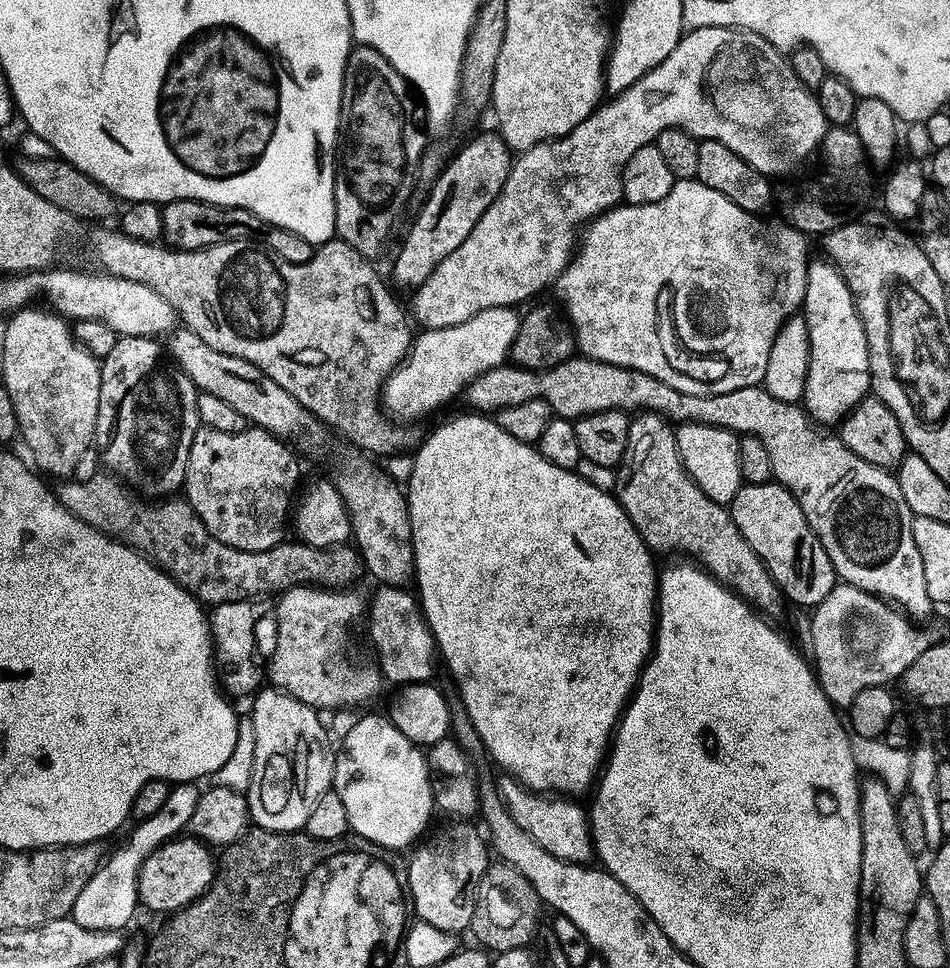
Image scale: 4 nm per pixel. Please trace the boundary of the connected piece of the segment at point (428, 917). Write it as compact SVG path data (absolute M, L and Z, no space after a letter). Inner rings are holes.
M475 823L449 824L452 825L441 832L433 831L411 853L413 856L408 860L409 880L406 888L410 893L410 904L415 915L416 912L420 915L417 916L419 923L434 926L434 930L461 934L460 932L467 933L474 922L476 894L490 867L490 848L481 829L475 828Z

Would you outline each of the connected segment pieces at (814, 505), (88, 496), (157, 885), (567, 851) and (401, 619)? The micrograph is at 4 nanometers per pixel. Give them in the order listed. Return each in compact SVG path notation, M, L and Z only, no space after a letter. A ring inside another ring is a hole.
M573 358L562 366L549 368L547 372L531 372L515 366L495 368L473 380L466 389L467 396L468 404L472 407L469 409L480 414L495 414L510 406L526 406L526 402L545 400L553 417L573 422L581 420L584 416L603 412L629 414L652 412L656 416L663 416L676 426L709 424L715 428L730 430L739 437L762 438L762 443L766 445L774 465L775 483L790 490L790 494L794 494L794 498L802 506L806 522L810 522L826 554L830 554L830 562L837 577L843 583L899 606L909 617L928 616L934 611L932 599L926 590L926 570L922 567L922 553L918 550L918 542L914 542L912 529L914 517L910 506L906 506L906 498L902 494L899 479L889 469L879 468L858 458L858 454L849 450L835 435L827 436L824 433L827 431L817 427L812 417L799 403L787 404L786 401L779 401L764 386L734 390L734 394L695 396L682 394L666 386L666 382L658 382L658 378L650 378L650 374L642 374L633 368L610 366L587 358Z
M99 474L90 482L80 482L75 478L61 483L58 495L61 504L70 510L82 522L86 522L91 528L97 530L103 536L109 536L119 544L125 544L141 556L152 561L173 580L178 582L199 600L201 605L217 608L230 602L242 602L243 600L255 601L256 596L268 596L271 592L283 594L291 588L305 586L319 586L329 590L344 590L362 576L362 561L359 551L352 546L338 548L315 548L309 544L299 542L285 542L279 544L274 550L265 552L243 552L237 548L226 546L206 530L202 518L198 518L196 511L188 505L187 499L168 498L163 502L153 502L148 498L141 498L135 491L122 486L121 481L111 474Z
M177 838L162 845L146 862L140 871L138 894L140 904L152 912L173 914L181 908L190 907L196 900L207 895L217 880L218 860L213 849L195 838ZM214 856L214 857L212 857Z
M505 775L504 781L499 781L498 791L504 800L504 805L510 810L510 816L546 854L554 854L554 858L562 858L562 862L571 864L591 865L594 860L594 845L592 843L592 825L587 811L579 808L572 798L553 798L548 794L537 794L519 784L512 776Z
M383 585L378 590L370 602L368 623L383 679L397 686L429 683L434 678L435 636L424 617L419 599L403 587Z

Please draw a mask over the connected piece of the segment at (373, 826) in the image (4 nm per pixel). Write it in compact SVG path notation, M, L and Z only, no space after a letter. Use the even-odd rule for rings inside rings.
M383 715L368 716L365 720L358 721L349 730L344 745L341 748L339 745L334 790L346 805L346 814L350 814L352 832L380 848L388 848L387 850L411 849L429 831L428 823L432 820L432 812L437 811L425 753Z

